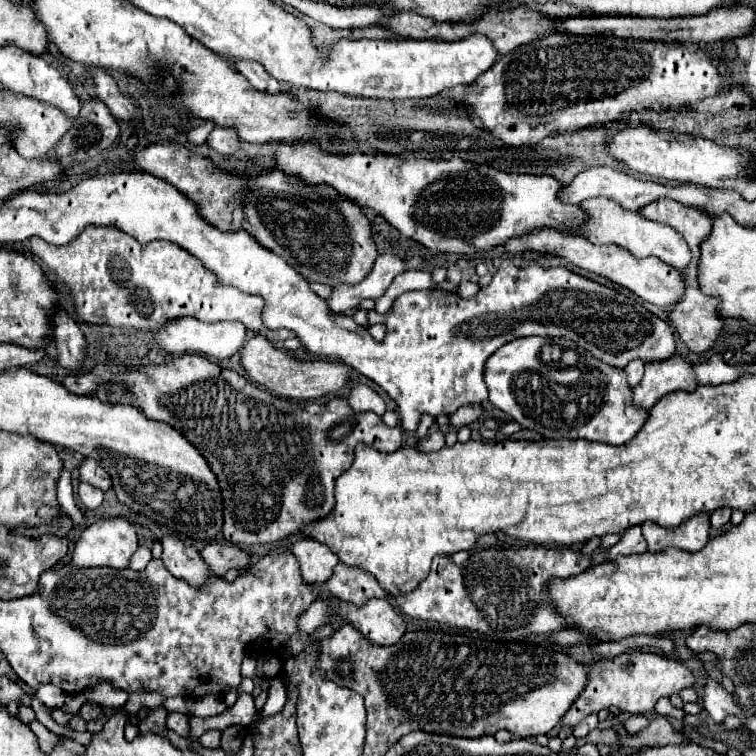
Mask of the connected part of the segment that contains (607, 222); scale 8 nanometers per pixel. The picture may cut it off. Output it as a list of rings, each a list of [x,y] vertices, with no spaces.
[[[606,198],[584,200],[580,206],[590,214],[590,220],[582,228],[578,228],[574,232],[586,234],[594,244],[618,244],[618,246],[624,246],[626,250],[630,250],[636,258],[656,256],[662,262],[666,262],[666,264],[670,264],[670,266],[674,266],[678,270],[682,270],[684,266],[688,266],[688,262],[690,262],[688,244],[670,226],[646,220],[638,212],[628,212],[622,206],[618,206],[616,202],[610,202]]]

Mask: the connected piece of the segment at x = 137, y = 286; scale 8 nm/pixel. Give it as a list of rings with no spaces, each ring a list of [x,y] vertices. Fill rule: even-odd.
[[[86,226],[78,238],[64,246],[48,244],[42,238],[30,238],[30,250],[70,288],[76,314],[82,322],[152,330],[172,318],[192,316],[208,324],[238,320],[248,330],[260,332],[274,342],[288,338],[288,330],[268,330],[262,324],[260,310],[264,302],[260,296],[222,286],[198,258],[166,240],[140,244],[116,226]]]

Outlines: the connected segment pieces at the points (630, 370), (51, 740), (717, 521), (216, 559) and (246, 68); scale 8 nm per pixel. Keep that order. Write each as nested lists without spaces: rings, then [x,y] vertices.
[[[642,360],[630,362],[630,366],[626,366],[624,370],[626,370],[626,374],[628,374],[628,382],[630,382],[630,386],[634,388],[634,386],[642,380],[642,374],[644,374],[644,362],[642,362]]]
[[[30,722],[28,724],[32,730],[34,730],[34,734],[38,736],[38,742],[40,742],[40,746],[42,746],[42,750],[46,752],[46,754],[50,754],[56,746],[60,746],[62,744],[62,740],[64,740],[64,736],[58,736],[58,734],[54,734],[54,732],[50,732],[46,726],[42,726],[40,722]]]
[[[720,508],[720,510],[714,510],[712,514],[710,514],[710,524],[712,524],[712,528],[722,528],[722,526],[726,526],[728,522],[730,522],[730,514],[732,514],[732,510],[730,508]]]
[[[208,544],[200,554],[208,562],[208,566],[220,576],[224,576],[228,570],[238,570],[240,574],[244,574],[244,570],[252,566],[252,556],[236,546]]]
[[[232,60],[242,76],[250,80],[250,84],[258,86],[258,90],[270,90],[270,94],[280,94],[282,86],[276,78],[272,78],[262,64],[252,62],[252,60]]]

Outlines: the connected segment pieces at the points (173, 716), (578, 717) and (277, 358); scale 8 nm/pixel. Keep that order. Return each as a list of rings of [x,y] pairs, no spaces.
[[[170,712],[166,726],[168,726],[168,730],[174,730],[182,738],[186,738],[190,734],[190,720],[182,712]]]
[[[624,652],[614,658],[600,658],[586,666],[586,686],[582,694],[572,702],[570,710],[562,718],[562,726],[576,726],[588,714],[596,714],[608,708],[620,708],[630,714],[644,714],[654,710],[658,698],[672,696],[682,688],[694,686],[696,676],[680,662],[670,660],[666,656],[650,654],[650,652]]]
[[[260,334],[254,336],[250,342],[246,342],[240,358],[242,366],[248,370],[248,376],[270,388],[272,394],[282,396],[282,398],[318,398],[326,394],[338,394],[340,388],[348,382],[348,368],[342,364],[332,364],[332,362],[298,362],[292,358],[290,352],[276,348],[272,342],[262,338]]]

